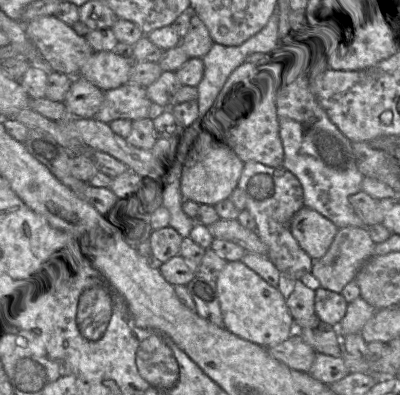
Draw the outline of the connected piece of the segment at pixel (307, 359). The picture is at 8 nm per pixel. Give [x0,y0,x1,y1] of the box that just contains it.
[264,333,316,372]

